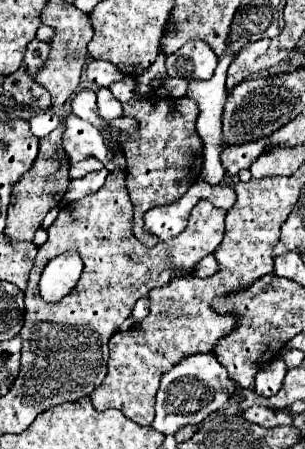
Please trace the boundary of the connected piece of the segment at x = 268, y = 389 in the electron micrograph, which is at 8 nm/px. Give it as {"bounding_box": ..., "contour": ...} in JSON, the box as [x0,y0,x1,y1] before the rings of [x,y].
{"bounding_box":[254,357,288,397],"contour":[[[282,357],[274,359],[272,363],[268,363],[268,367],[260,369],[258,375],[256,375],[256,381],[254,381],[254,389],[258,395],[262,397],[272,397],[278,393],[278,389],[282,387],[282,379],[286,375],[288,367],[286,363],[282,361]]]}

